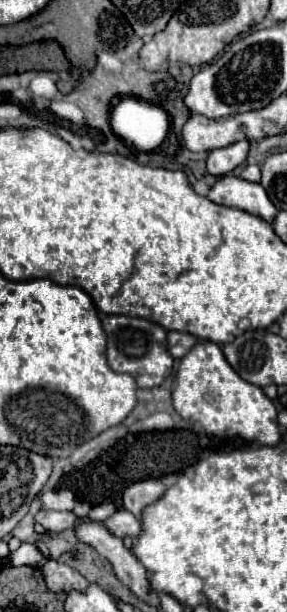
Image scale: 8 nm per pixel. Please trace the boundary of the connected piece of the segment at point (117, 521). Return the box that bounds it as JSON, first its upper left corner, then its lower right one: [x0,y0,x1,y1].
[102,511,140,539]

